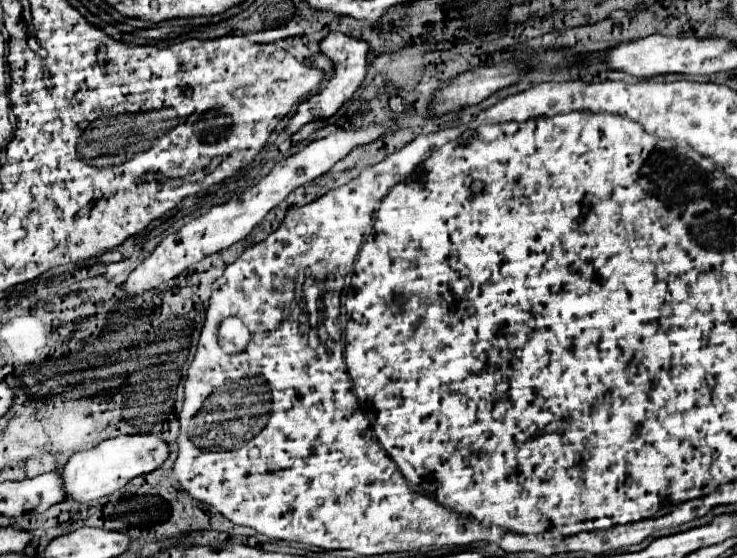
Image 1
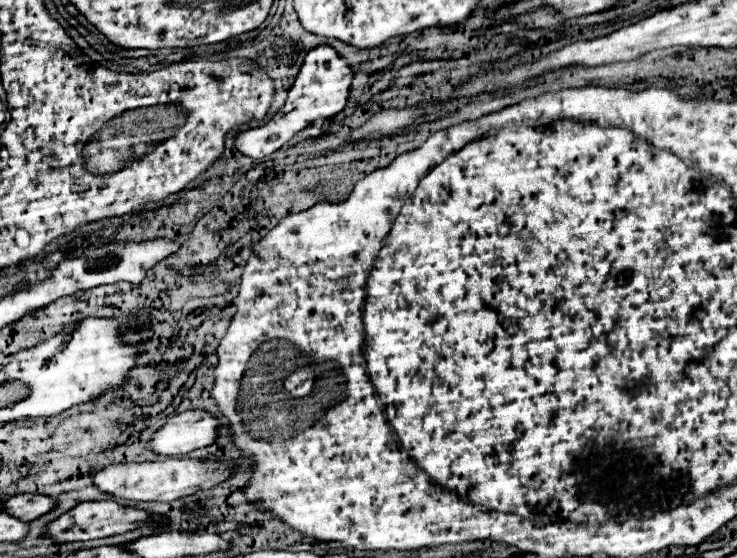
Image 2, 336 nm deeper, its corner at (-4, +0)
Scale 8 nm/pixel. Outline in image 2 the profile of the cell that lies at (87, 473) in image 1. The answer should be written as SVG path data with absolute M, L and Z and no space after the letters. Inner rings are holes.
M184 411L154 431L148 445L150 451L160 457L186 457L194 449L212 445L218 425L220 423L206 411Z

